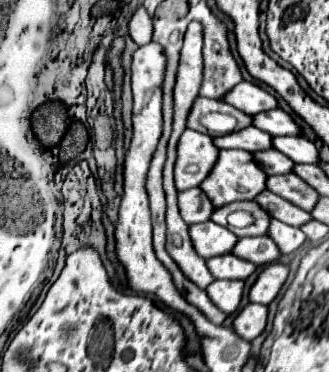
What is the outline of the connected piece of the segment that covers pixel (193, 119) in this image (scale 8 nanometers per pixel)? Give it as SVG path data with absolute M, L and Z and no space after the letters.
M198 98L188 116L188 128L218 137L237 131L237 120L238 128L252 126L252 116L224 104L224 100Z

